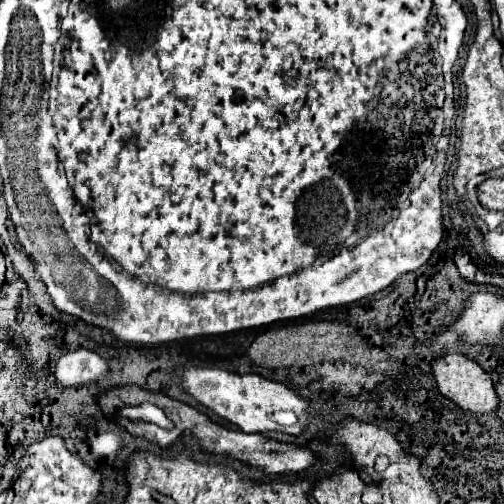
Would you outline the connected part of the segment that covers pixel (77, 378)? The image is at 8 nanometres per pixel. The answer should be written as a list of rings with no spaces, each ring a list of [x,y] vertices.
[[[85,348],[61,354],[55,368],[55,378],[61,386],[75,386],[81,382],[89,382],[91,378],[99,378],[103,374],[107,374],[105,360],[99,354]]]

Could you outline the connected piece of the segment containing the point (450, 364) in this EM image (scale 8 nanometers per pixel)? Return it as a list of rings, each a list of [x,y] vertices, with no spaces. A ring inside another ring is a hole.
[[[445,354],[445,356],[435,358],[431,362],[431,370],[433,370],[433,376],[437,380],[439,392],[443,396],[447,396],[449,400],[453,400],[455,404],[459,404],[461,408],[471,410],[475,414],[483,414],[483,412],[495,410],[499,398],[495,394],[493,382],[489,378],[489,374],[475,360],[471,360],[471,358],[463,356],[463,354]],[[437,372],[441,372],[441,374],[437,376]]]

